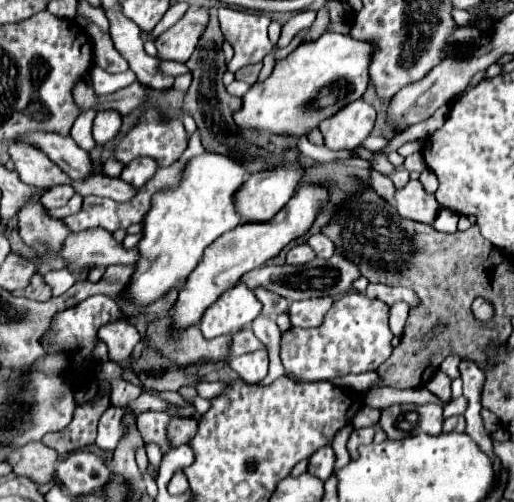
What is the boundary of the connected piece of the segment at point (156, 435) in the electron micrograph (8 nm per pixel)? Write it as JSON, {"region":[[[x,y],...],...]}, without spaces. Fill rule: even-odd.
{"region":[[[145,412],[137,418],[137,428],[141,432],[141,436],[147,440],[147,442],[155,442],[161,446],[163,454],[167,454],[171,450],[171,446],[167,444],[167,424],[171,422],[173,418],[165,412]]]}

